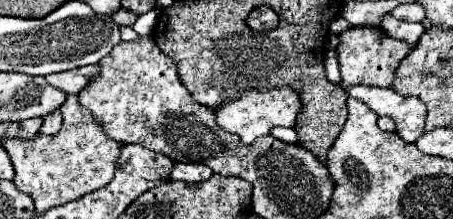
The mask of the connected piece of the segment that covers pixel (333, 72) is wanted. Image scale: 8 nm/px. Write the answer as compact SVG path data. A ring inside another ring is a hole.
M329 50L327 56L325 56L325 74L327 74L327 78L329 78L333 84L339 84L339 82L341 82L339 64L337 64L337 52L335 52L335 50Z

